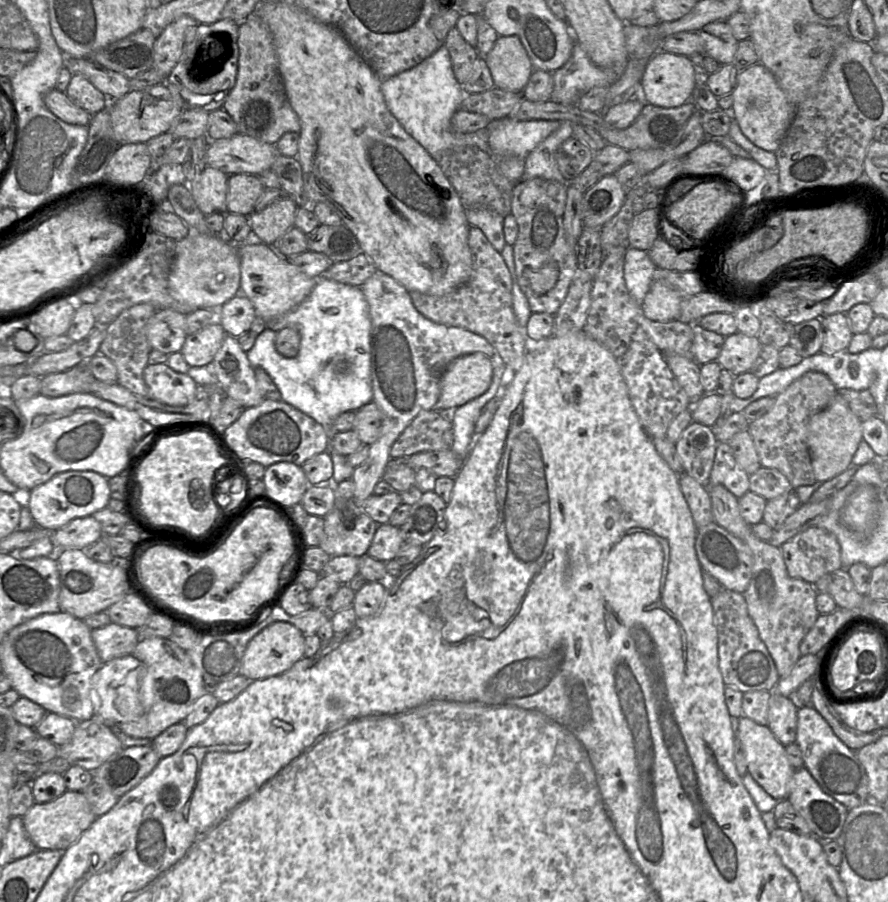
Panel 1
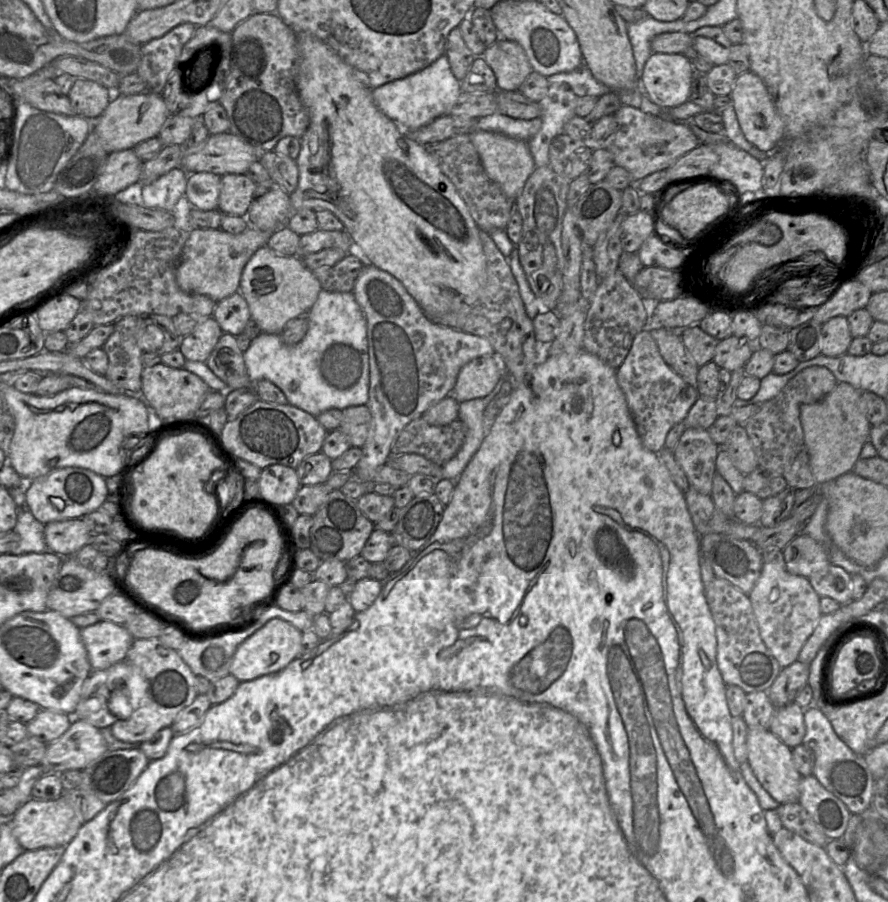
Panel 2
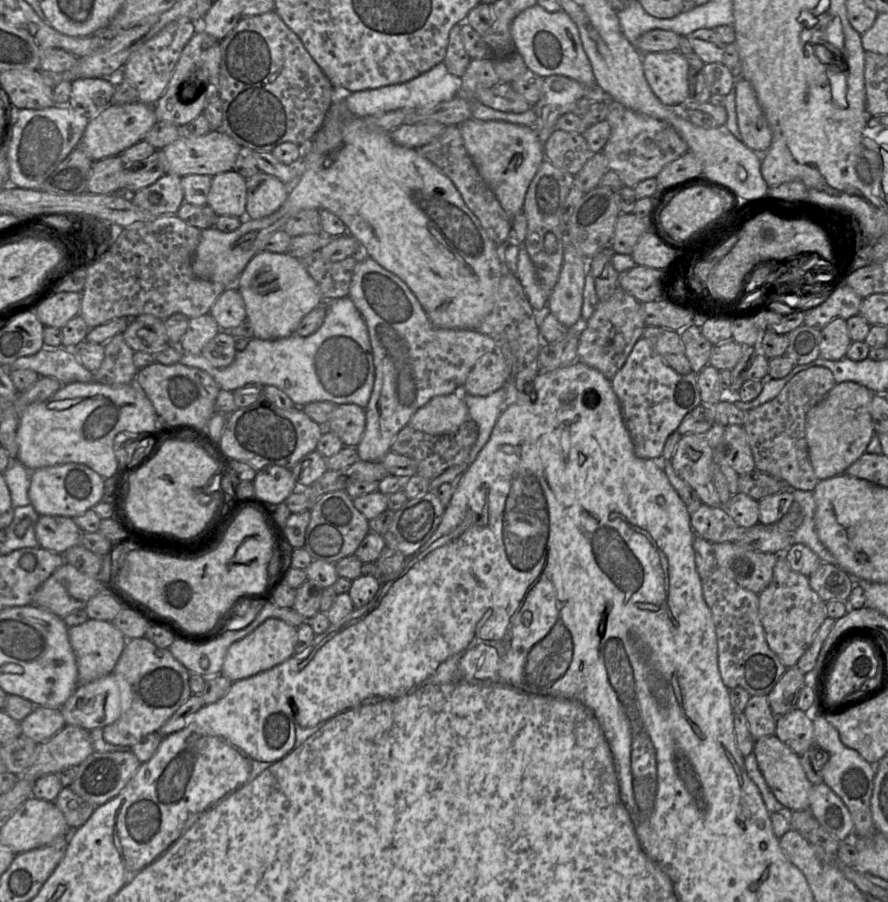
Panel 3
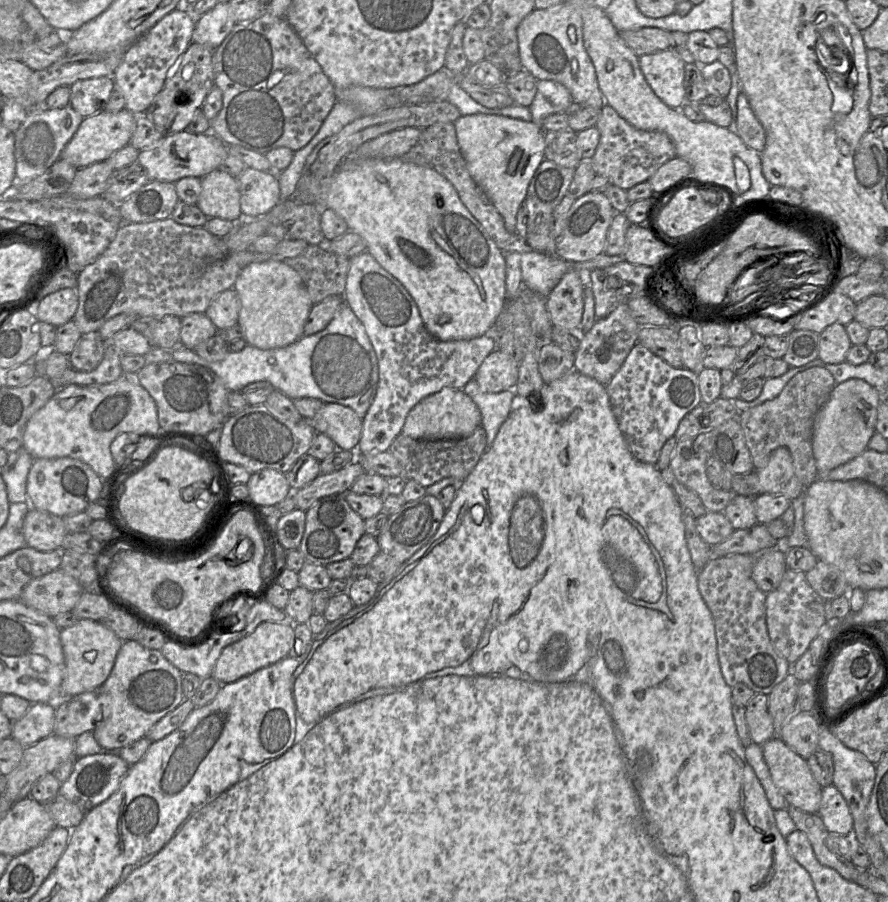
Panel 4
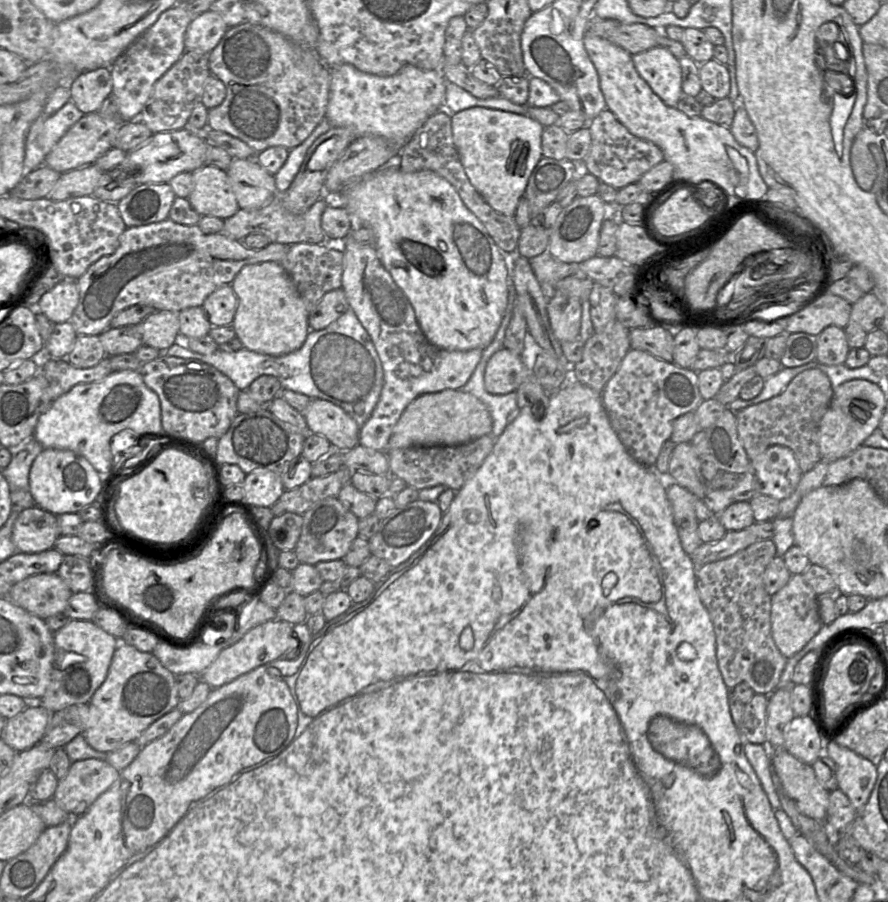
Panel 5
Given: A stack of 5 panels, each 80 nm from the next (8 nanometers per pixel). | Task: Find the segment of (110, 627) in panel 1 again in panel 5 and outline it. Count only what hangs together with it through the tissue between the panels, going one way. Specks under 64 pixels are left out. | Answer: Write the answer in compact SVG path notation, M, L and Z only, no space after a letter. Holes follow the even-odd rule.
M71 620L53 634L54 660L50 683L42 696L42 707L51 714L76 704L90 702L105 681L120 640L91 620Z

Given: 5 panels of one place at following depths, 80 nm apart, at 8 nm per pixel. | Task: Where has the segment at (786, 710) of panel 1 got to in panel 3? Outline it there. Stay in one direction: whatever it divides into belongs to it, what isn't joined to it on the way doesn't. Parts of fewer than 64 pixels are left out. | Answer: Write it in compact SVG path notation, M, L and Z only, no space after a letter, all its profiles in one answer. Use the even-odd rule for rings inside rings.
M794 708L778 716L774 735L798 756L802 756L815 744L812 712Z

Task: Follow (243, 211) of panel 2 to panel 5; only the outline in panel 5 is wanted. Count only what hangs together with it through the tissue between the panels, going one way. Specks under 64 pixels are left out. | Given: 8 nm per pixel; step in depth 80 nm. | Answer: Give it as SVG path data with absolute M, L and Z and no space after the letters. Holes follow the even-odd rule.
M203 165L192 173L194 188L187 198L201 216L227 219L238 210L238 202L225 171Z

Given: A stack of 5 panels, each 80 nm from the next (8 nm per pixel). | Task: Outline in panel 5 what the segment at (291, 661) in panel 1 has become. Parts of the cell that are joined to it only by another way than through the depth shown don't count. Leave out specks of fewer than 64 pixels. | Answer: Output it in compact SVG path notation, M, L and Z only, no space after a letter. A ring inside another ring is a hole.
M276 618L251 628L240 640L219 653L213 663L200 675L200 680L212 688L218 688L259 666L279 659L290 648L296 647L293 626L294 624L288 621Z

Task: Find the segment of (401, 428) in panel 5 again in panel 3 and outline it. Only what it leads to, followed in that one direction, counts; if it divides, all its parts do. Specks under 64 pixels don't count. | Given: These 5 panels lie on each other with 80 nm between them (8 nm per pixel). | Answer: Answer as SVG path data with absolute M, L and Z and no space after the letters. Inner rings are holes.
M458 392L432 398L413 414L408 425L430 435L445 435L456 432L467 420L468 408L463 393Z

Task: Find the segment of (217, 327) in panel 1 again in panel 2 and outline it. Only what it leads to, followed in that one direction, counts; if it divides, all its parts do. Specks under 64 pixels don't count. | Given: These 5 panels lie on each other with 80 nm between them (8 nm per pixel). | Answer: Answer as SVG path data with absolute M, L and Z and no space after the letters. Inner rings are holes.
M206 317L181 339L179 350L186 360L206 362L223 333L214 317Z

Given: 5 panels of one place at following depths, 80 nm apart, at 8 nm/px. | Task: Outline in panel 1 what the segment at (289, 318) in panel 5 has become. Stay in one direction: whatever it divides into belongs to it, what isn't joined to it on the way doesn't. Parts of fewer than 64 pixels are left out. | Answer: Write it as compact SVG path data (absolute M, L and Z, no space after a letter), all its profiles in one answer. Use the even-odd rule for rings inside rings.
M251 239L235 244L240 258L240 291L253 303L256 316L266 323L281 317L301 304L311 293L318 278L312 278L292 265L272 246Z

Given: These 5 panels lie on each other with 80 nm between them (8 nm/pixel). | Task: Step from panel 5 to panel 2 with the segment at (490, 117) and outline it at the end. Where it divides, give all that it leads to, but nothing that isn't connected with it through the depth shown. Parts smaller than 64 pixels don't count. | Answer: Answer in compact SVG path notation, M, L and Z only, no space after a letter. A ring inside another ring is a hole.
M476 130L470 134L486 175L496 183L507 198L515 202L536 166L528 142L502 134Z

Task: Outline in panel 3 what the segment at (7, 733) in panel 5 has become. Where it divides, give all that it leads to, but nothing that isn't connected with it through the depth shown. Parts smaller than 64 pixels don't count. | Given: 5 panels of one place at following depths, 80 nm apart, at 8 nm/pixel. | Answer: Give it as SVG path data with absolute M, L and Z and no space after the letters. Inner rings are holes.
M35 706L20 725L23 736L41 744L61 731L66 722L59 708Z

